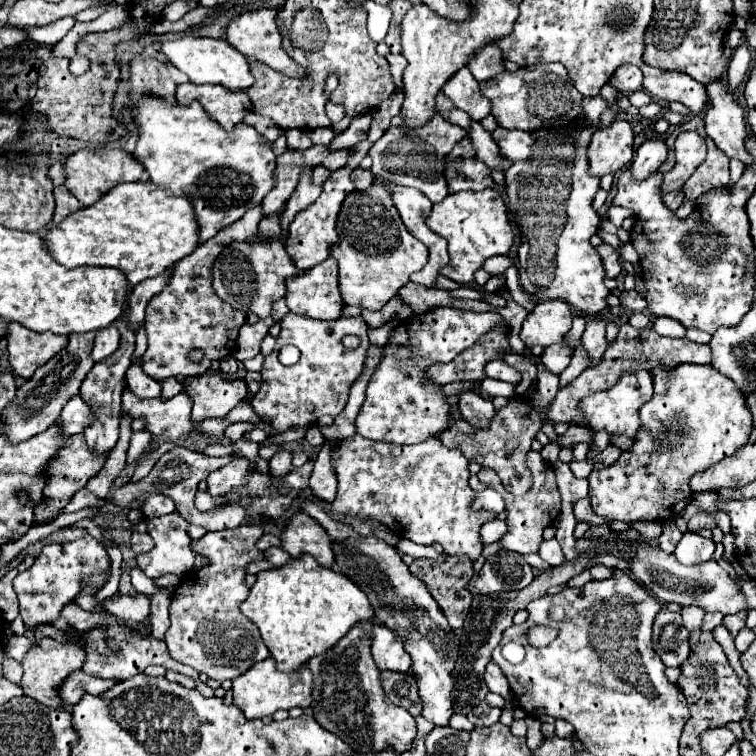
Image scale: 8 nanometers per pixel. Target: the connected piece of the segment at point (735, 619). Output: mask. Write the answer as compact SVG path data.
M739 612L738 614L728 614L724 616L723 624L735 638L738 632L745 627L746 618L747 612Z

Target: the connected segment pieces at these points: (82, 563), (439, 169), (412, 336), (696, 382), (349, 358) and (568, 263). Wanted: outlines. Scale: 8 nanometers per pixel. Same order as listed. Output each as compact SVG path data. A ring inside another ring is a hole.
M90 534L72 542L52 542L42 548L32 568L20 572L14 578L14 590L20 600L20 616L24 620L24 626L28 630L36 630L38 626L54 624L60 618L62 608L74 602L82 592L82 580L94 574L106 574L106 570L110 570L110 556L106 548Z
M440 112L420 128L406 130L404 126L398 128L388 128L386 134L370 148L370 158L372 158L372 174L382 176L384 180L398 182L402 186L412 186L418 188L428 196L430 202L442 202L450 192L448 192L448 182L444 176L444 158L446 154L464 138L464 130L460 126L454 126L442 118ZM430 174L440 176L440 180L428 178Z
M434 308L426 312L424 316L414 316L410 320L400 322L388 336L388 344L384 346L382 360L378 362L374 374L368 380L366 388L366 400L362 404L360 416L356 418L356 432L364 438L370 440L380 440L380 442L394 442L394 444L418 444L424 442L430 436L440 436L450 420L450 404L446 402L446 394L442 392L440 384L426 384L428 374L426 370L436 364L436 362L450 362L454 360L462 350L470 348L486 330L492 330L496 322L502 322L502 316L498 320L494 318L494 312L466 312L466 310L456 310L456 308Z
M682 364L678 370L654 370L654 396L640 408L640 432L634 438L634 446L630 450L622 450L620 458L606 466L604 470L592 470L588 476L590 482L590 504L598 516L606 516L622 522L638 522L638 520L674 520L690 502L690 478L698 472L708 470L712 464L720 462L726 456L732 456L738 448L748 442L752 432L752 414L746 406L746 400L738 390L734 390L734 382L730 378L718 374L710 364L694 366Z
M286 314L280 322L282 332L276 340L274 352L264 358L262 364L262 386L260 392L252 398L252 406L258 416L270 416L276 430L304 428L314 424L320 416L330 414L338 416L346 402L352 382L362 374L366 352L368 352L368 326L366 322L356 318L338 318L338 320L314 320L298 314ZM346 334L360 336L360 346L356 350L348 350L342 346L342 338ZM286 344L294 344L300 348L302 356L294 366L282 366L278 362L278 350Z
M600 96L586 98L584 100L584 114L594 124L592 128L586 126L572 126L566 130L538 130L530 134L532 144L528 146L528 134L526 132L512 132L502 130L500 126L494 130L494 142L500 146L500 154L506 156L512 166L504 172L506 176L506 194L508 194L508 210L514 214L514 222L522 232L522 246L518 250L518 274L520 274L520 286L524 292L528 292L536 302L542 300L564 300L570 304L578 314L596 318L602 316L608 308L606 298L610 296L610 288L606 288L604 278L604 266L602 258L596 252L596 248L590 244L590 238L596 234L600 226L600 218L592 208L592 200L596 190L600 188L600 178L590 176L588 172L588 158L586 158L586 146L590 144L590 136L594 134L600 114L608 108L606 100Z

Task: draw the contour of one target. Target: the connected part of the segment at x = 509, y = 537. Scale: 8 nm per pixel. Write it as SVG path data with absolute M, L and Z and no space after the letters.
M530 450L528 452L528 468L532 472L532 488L530 492L526 492L524 496L512 496L500 482L498 474L490 468L482 468L478 472L478 478L480 482L484 482L488 488L500 492L504 496L504 502L506 502L506 510L508 510L508 532L504 534L504 538L500 540L502 548L506 550L512 550L512 552L518 552L518 554L530 554L530 552L538 552L538 546L542 542L542 530L550 524L556 522L556 518L561 513L561 496L558 492L558 486L554 484L554 468L550 464L546 464L540 456L540 452L534 452Z

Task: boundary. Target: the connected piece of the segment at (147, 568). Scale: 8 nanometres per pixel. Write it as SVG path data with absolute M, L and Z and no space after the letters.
M176 512L150 518L148 532L154 540L154 548L136 558L138 568L152 580L162 574L186 574L194 568L194 552L190 550L190 536L186 532L188 522Z

